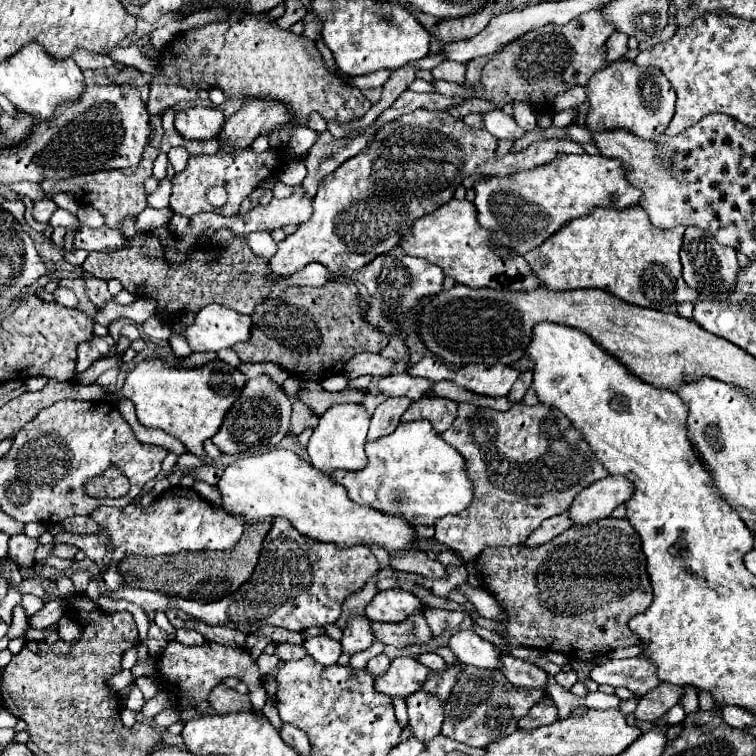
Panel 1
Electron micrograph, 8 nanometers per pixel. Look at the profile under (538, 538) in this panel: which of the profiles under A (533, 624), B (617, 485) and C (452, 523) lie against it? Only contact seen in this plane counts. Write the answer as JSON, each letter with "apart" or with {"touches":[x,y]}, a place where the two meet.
{"A":{"touches":[551,539]},"B":{"touches":[570,518]},"C":{"touches":[542,522]}}

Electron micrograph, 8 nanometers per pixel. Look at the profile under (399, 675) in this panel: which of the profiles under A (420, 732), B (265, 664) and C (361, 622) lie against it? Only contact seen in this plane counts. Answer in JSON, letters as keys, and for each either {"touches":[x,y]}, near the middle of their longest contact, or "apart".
{"A":{"touches":[412,692]},"B":"apart","C":"apart"}

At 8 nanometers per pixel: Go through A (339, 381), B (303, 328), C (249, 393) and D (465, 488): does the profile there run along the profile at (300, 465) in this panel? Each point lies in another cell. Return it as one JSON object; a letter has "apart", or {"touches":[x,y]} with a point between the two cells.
{"A":"apart","B":"apart","C":{"touches":[257,453]},"D":{"touches":[368,506]}}

